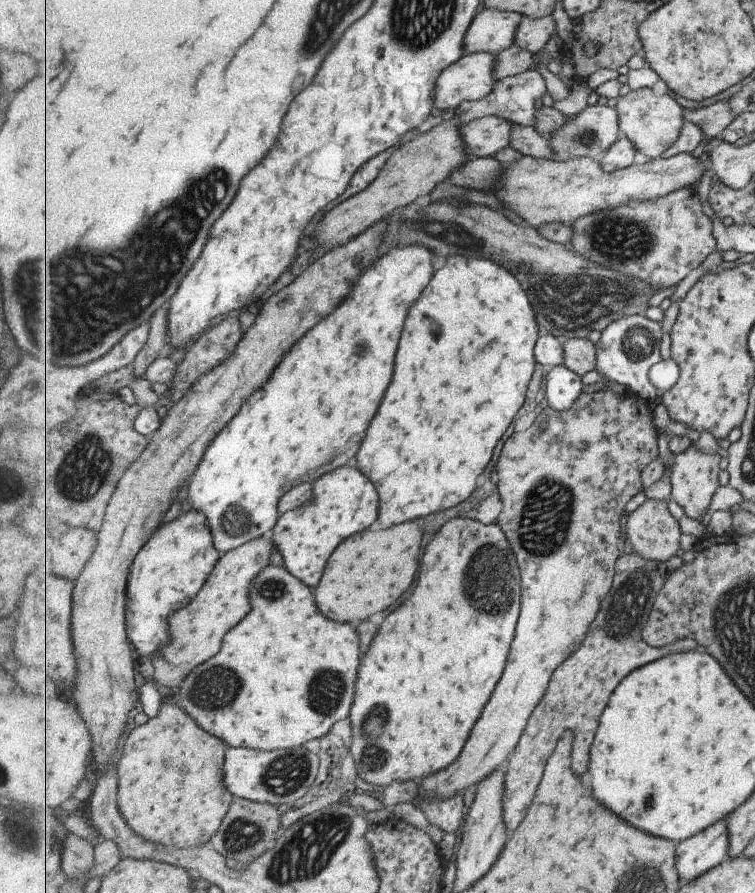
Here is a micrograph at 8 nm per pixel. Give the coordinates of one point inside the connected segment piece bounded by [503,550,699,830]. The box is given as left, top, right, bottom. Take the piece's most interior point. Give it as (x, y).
(578, 693)

